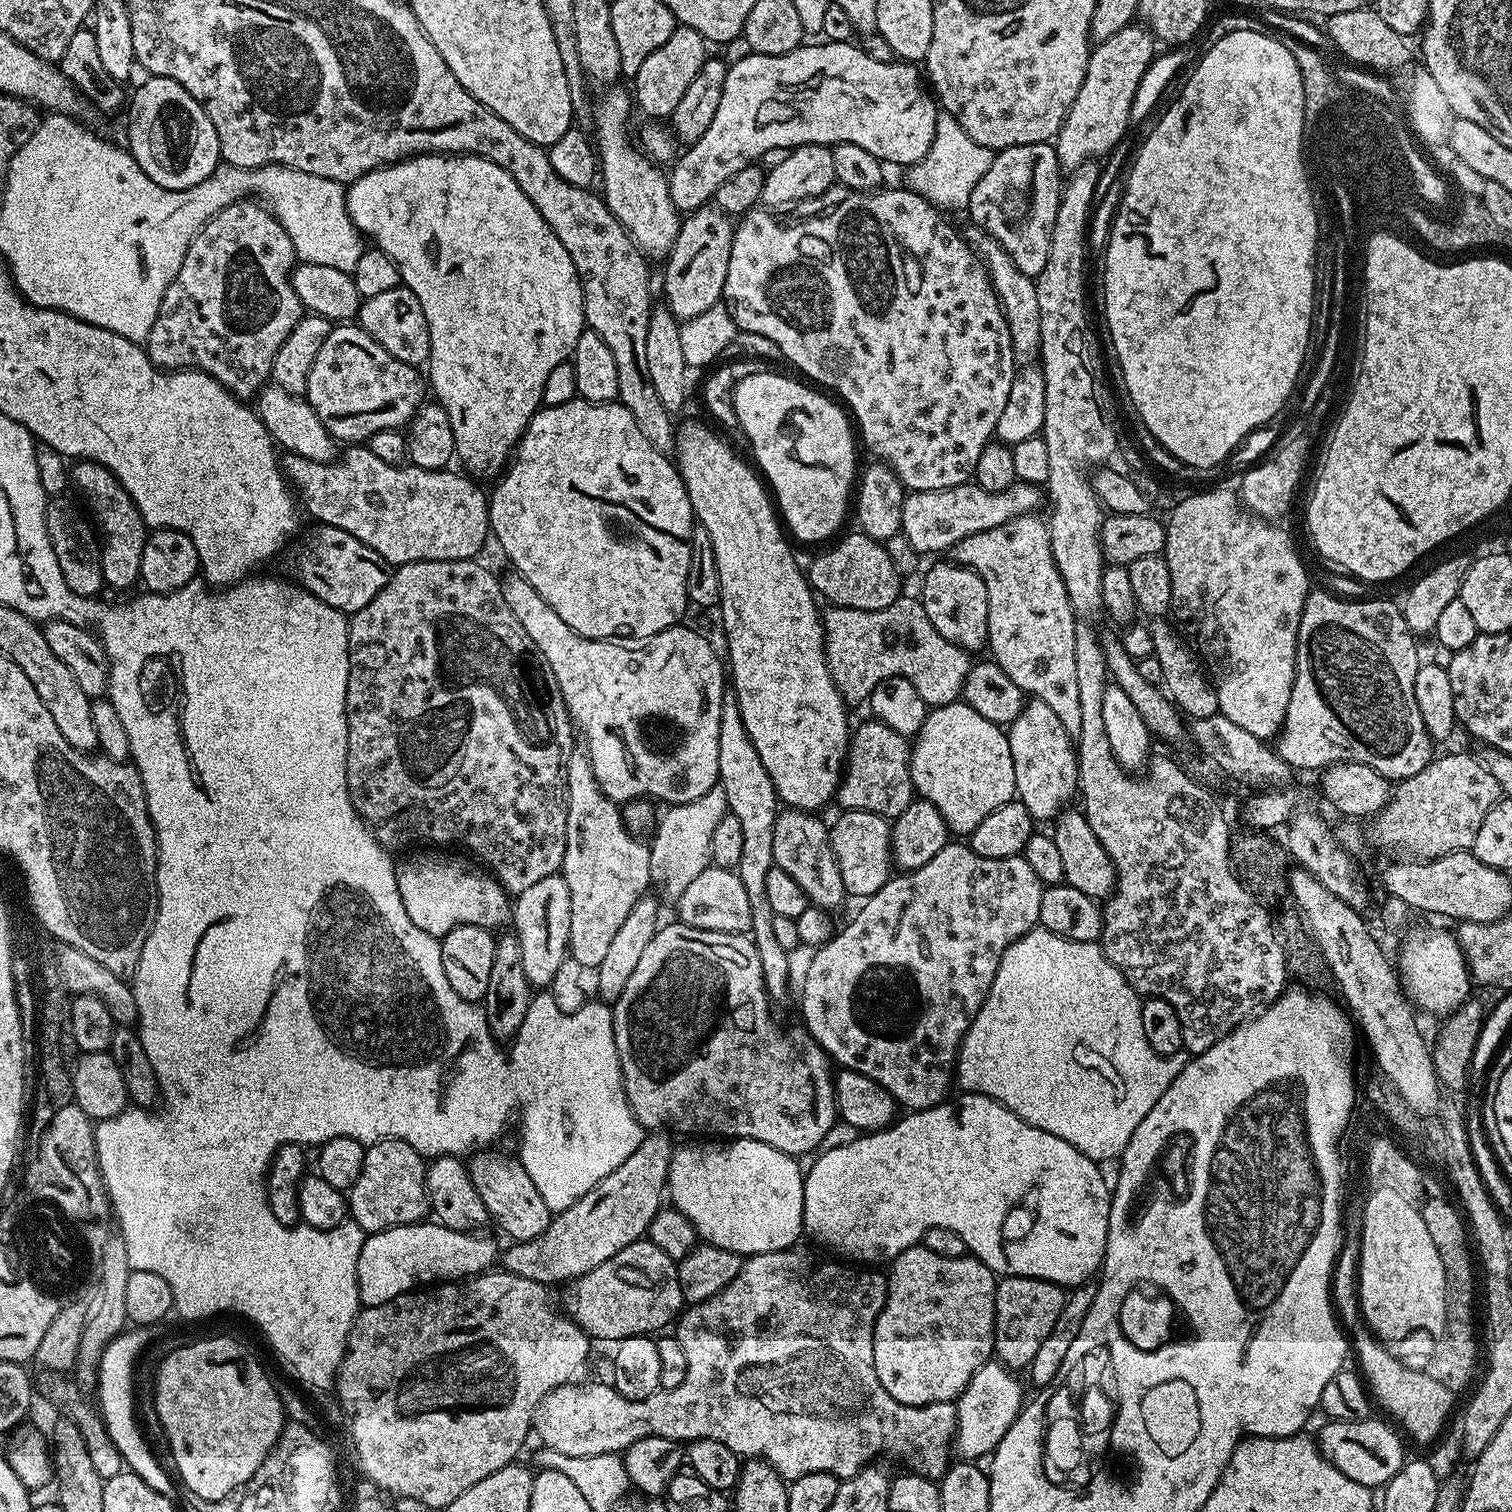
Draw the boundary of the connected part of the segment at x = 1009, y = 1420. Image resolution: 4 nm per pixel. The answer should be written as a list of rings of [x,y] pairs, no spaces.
[[[989,1362],[976,1371],[974,1378],[966,1386],[966,1390],[955,1401],[956,1406],[956,1438],[955,1451],[961,1452],[963,1459],[974,1462],[980,1455],[992,1454],[996,1451],[998,1442],[1006,1438],[1006,1430],[1020,1416],[1020,1410],[1025,1403],[1026,1395],[1020,1389],[1015,1371],[1005,1368],[999,1362]]]

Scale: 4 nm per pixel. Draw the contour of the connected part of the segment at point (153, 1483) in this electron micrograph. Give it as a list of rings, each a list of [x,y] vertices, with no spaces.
[[[140,1326],[132,1331],[136,1332],[125,1330],[119,1336],[115,1336],[102,1354],[98,1373],[98,1393],[100,1392],[98,1411],[104,1417],[106,1430],[110,1434],[110,1438],[114,1438],[114,1446],[118,1446],[124,1463],[130,1471],[138,1478],[142,1478],[142,1482],[146,1482],[146,1486],[158,1490],[158,1494],[175,1501],[178,1496],[176,1493],[177,1481],[174,1479],[173,1473],[169,1469],[168,1473],[160,1465],[159,1458],[152,1453],[152,1448],[148,1445],[148,1440],[144,1437],[139,1422],[136,1421],[136,1400],[132,1397],[132,1371],[136,1368],[136,1359],[143,1354],[144,1347],[151,1342],[153,1329],[148,1326]]]

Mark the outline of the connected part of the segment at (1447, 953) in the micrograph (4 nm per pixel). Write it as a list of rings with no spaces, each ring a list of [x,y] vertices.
[[[1451,931],[1416,932],[1406,937],[1400,948],[1398,972],[1409,1001],[1421,1013],[1433,1012],[1437,1018],[1443,1018],[1469,999],[1470,973],[1464,963],[1464,951]]]

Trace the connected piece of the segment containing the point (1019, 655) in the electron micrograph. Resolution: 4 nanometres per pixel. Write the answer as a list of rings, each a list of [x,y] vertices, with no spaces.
[[[1029,514],[1019,516],[1010,522],[1006,522],[1002,526],[994,526],[990,530],[982,530],[978,534],[970,534],[966,538],[962,538],[950,550],[950,556],[957,564],[966,564],[969,568],[973,568],[986,582],[986,594],[988,595],[988,643],[986,645],[991,659],[995,660],[998,666],[1002,666],[1002,670],[1006,670],[1006,674],[1010,674],[1014,686],[1018,686],[1029,697],[1046,702],[1046,706],[1050,706],[1050,710],[1054,710],[1054,714],[1058,714],[1058,718],[1062,721],[1062,726],[1066,726],[1066,734],[1070,737],[1077,737],[1082,730],[1082,705],[1078,699],[1078,677],[1076,664],[1074,662],[1074,638],[1076,637],[1076,615],[1072,613],[1070,606],[1070,598],[1066,594],[1066,586],[1060,577],[1058,566],[1052,557],[1050,550],[1050,534],[1048,533],[1047,523],[1043,519],[1039,520],[1039,515]]]

